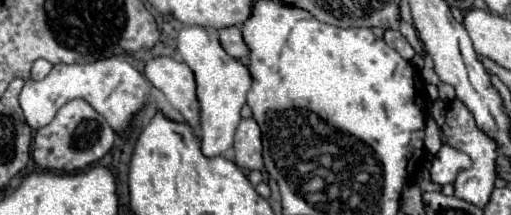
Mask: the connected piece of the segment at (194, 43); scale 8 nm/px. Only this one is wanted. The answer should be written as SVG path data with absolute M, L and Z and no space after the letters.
M184 27L178 33L178 53L194 71L196 77L196 97L200 101L200 151L206 157L222 155L234 143L234 131L240 123L240 109L246 103L246 93L250 89L250 73L234 57L222 51L218 35L204 27Z

